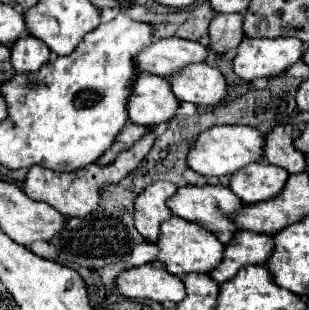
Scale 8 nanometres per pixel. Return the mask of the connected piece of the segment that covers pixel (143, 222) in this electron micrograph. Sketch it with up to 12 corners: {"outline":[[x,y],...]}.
{"outline":[[152,182],[134,200],[134,226],[154,242],[172,216],[172,182]]}

